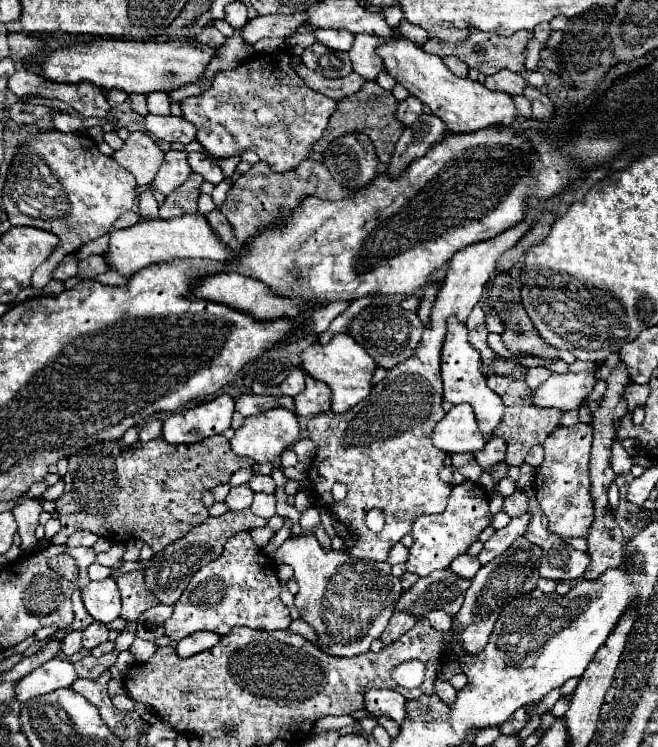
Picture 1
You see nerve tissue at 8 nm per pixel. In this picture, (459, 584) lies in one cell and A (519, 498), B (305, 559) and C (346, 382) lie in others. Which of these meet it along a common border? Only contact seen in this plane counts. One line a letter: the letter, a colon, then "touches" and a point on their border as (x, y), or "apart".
A: apart
B: touches (397, 600)
C: apart

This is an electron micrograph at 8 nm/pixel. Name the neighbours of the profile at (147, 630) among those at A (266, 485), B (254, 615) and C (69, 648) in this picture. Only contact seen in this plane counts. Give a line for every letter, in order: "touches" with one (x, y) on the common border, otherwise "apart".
A: apart
B: touches (167, 618)
C: apart

